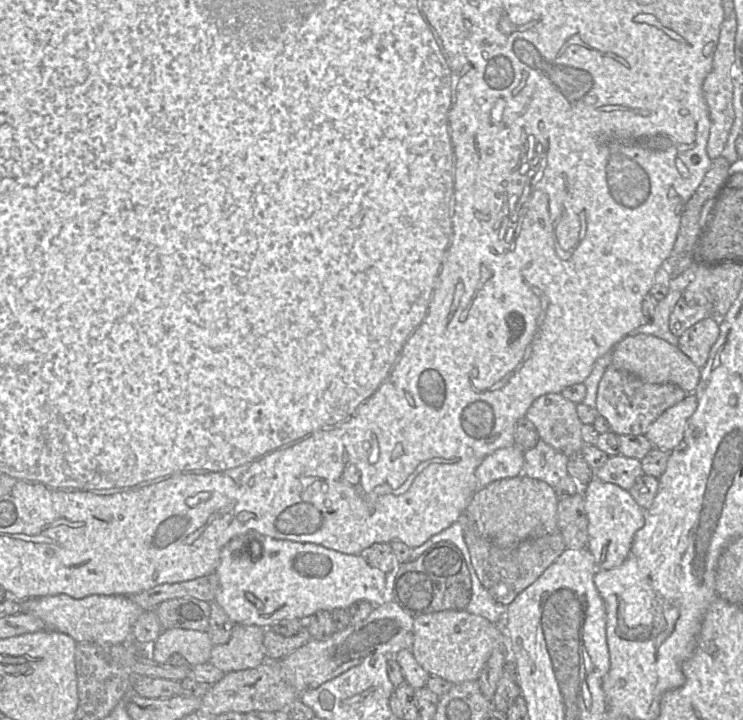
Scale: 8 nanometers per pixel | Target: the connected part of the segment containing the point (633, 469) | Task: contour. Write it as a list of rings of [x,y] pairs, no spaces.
[[[621,454],[609,457],[605,464],[594,473],[595,478],[617,484],[627,491],[642,475],[644,472],[640,460]]]

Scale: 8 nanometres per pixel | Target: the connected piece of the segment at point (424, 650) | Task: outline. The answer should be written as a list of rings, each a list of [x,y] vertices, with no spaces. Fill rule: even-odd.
[[[444,610],[420,615],[413,621],[413,644],[411,651],[418,664],[430,675],[440,677],[452,684],[478,680],[492,650],[505,644],[505,632],[499,623],[491,623],[486,618],[466,610]]]

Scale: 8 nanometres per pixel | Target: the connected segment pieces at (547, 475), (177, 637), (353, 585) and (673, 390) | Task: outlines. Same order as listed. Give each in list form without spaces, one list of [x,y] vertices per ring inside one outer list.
[[[539,439],[537,444],[524,451],[524,467],[521,475],[542,480],[555,487],[568,475],[568,457]]]
[[[172,628],[164,630],[151,646],[138,646],[147,657],[158,663],[168,663],[169,658],[178,653],[193,667],[209,662],[214,645],[207,632]]]
[[[259,533],[255,535],[259,539],[248,537],[236,544],[239,539],[246,537],[238,536],[225,545],[215,570],[219,590],[213,602],[219,604],[235,624],[267,629],[287,618],[307,619],[319,610],[349,608],[360,600],[370,602],[373,608],[386,603],[386,574],[370,566],[360,554],[345,554],[315,543],[275,539]]]
[[[609,366],[598,385],[596,409],[617,435],[644,435],[648,427],[668,408],[688,394],[675,384],[651,384],[625,371]]]

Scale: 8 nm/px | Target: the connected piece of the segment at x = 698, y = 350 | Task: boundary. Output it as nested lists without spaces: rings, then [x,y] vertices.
[[[702,319],[678,337],[677,347],[699,368],[706,364],[710,350],[720,335],[719,319]]]

